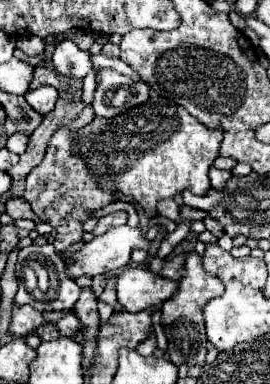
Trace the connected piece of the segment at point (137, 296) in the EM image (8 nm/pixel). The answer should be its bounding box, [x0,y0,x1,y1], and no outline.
[115,266,177,312]

